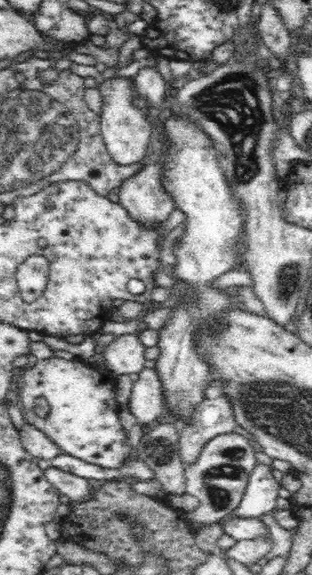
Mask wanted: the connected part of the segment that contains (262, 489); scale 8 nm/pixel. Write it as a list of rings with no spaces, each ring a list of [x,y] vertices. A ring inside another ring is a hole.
[[[257,463],[249,475],[249,480],[240,500],[239,506],[223,517],[219,524],[224,526],[226,521],[236,519],[236,517],[259,518],[264,514],[273,513],[280,491],[280,483],[274,478],[270,466]]]

